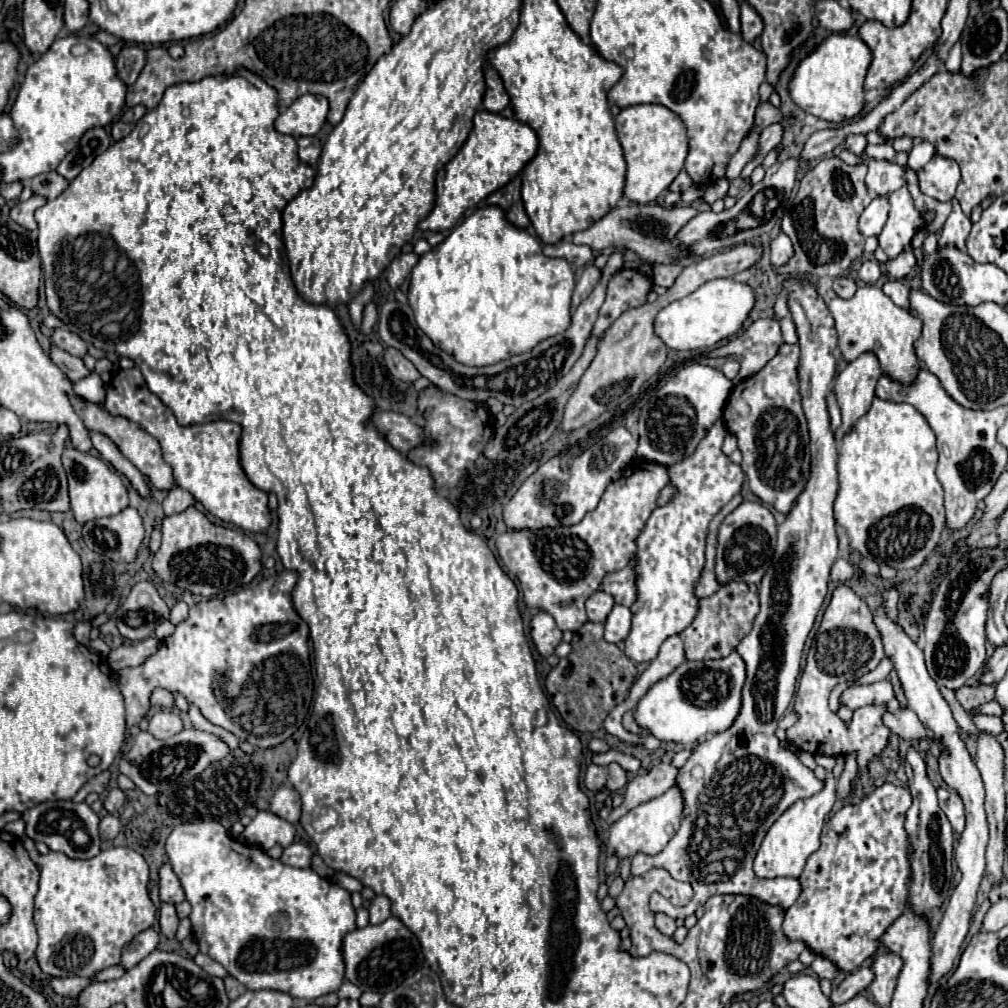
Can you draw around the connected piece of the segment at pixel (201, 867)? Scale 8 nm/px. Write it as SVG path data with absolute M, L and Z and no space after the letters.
M188 822L176 826L168 836L166 852L192 906L192 934L200 952L220 962L248 990L270 988L288 992L292 998L316 1000L342 986L344 962L340 946L344 934L356 928L356 910L348 890L340 888L334 880L320 878L314 870L286 866L282 860L270 858L264 850L230 838L220 822Z

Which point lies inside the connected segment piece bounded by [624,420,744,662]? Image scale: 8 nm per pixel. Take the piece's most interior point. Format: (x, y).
(670, 553)

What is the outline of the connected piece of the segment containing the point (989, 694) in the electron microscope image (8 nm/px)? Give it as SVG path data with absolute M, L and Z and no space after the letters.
M972 684L956 690L956 700L968 714L976 714L974 710L990 700L994 700L994 686L996 684Z

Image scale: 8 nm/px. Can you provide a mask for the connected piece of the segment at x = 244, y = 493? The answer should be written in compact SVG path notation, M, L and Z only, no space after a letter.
M138 368L120 370L112 378L106 394L106 410L112 416L122 416L136 422L144 432L152 434L160 442L164 462L172 466L176 484L188 490L208 514L246 532L260 532L270 526L268 494L254 488L240 466L238 424L228 420L216 420L206 424L192 424L186 428L180 426L172 410L148 390L144 376Z

